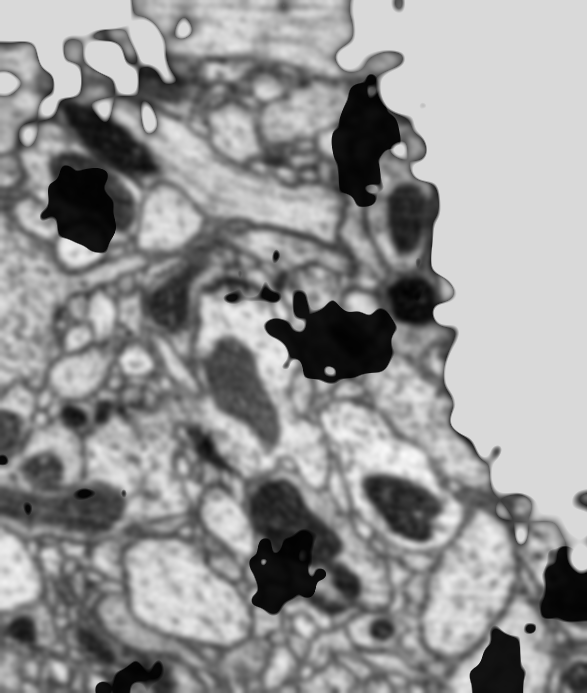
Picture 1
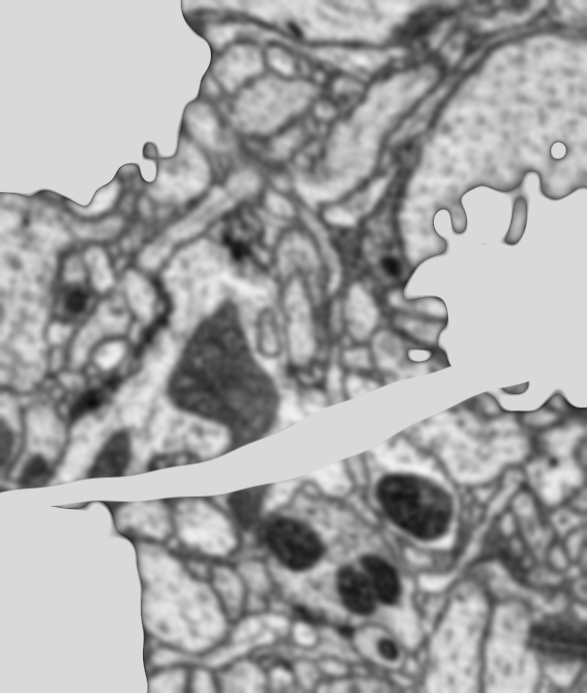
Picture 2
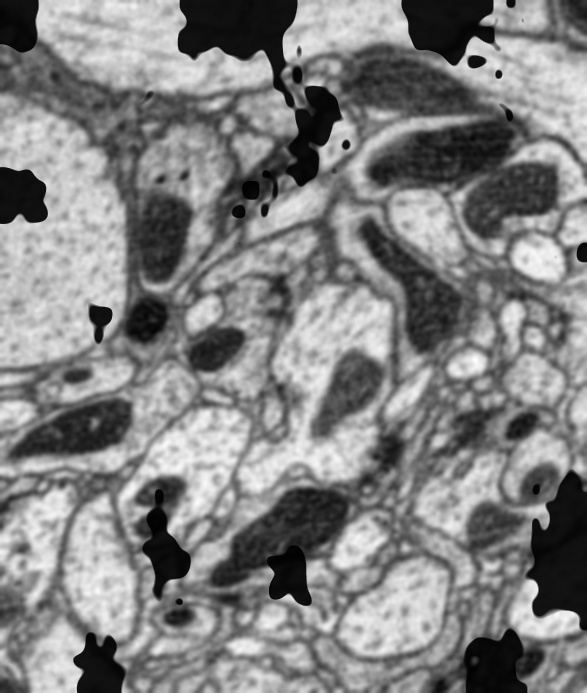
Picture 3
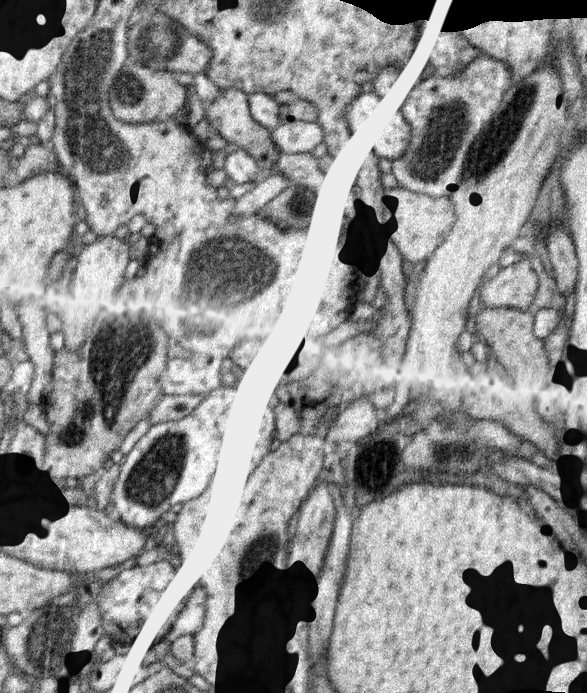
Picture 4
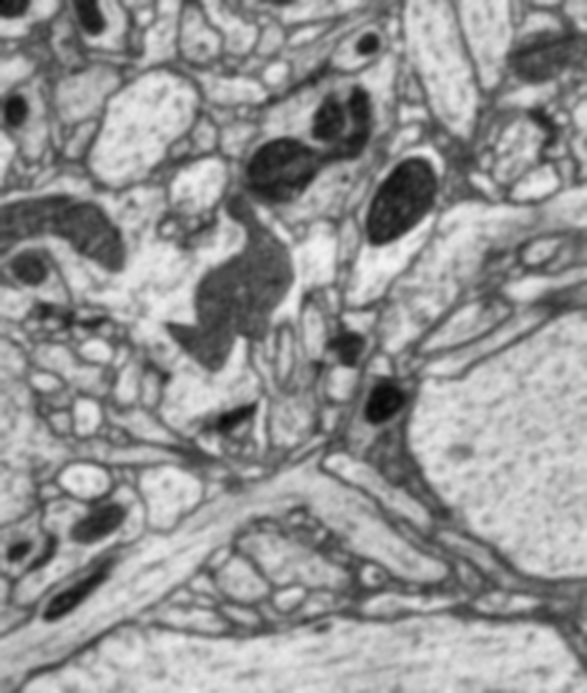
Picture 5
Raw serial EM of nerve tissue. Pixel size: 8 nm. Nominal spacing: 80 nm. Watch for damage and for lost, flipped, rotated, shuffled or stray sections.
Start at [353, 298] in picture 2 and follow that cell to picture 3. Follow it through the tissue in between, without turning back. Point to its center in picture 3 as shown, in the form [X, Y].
[206, 310]

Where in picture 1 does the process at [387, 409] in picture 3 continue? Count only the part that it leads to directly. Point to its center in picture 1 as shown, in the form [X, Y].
[180, 371]

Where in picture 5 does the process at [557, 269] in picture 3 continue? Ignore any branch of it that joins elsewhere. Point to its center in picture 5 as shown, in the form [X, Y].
[89, 480]

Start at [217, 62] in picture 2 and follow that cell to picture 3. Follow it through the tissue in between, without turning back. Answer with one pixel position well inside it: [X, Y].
[337, 138]

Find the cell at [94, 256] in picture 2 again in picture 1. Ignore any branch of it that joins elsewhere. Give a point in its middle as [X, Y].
[102, 310]

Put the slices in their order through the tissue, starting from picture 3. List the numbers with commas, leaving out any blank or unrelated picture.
3, 1, 4, 5, 2

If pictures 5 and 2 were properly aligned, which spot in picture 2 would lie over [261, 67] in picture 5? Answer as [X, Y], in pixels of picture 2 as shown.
[296, 643]

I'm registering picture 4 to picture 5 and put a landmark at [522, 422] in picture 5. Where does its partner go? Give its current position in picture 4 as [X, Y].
[437, 581]

